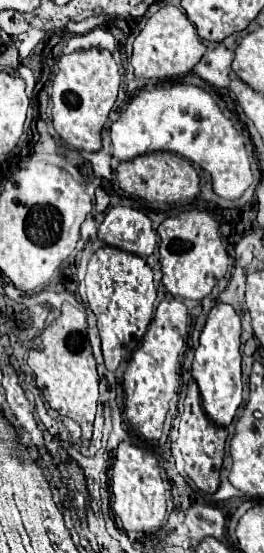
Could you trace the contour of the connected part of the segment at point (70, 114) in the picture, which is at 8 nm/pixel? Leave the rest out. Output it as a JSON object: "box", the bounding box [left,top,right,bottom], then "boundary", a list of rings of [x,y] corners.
{"box":[52,48,118,152],"boundary":[[[90,48],[62,56],[58,62],[58,74],[52,82],[52,120],[60,138],[86,152],[100,150],[100,132],[116,102],[118,88],[118,64],[108,50]]]}

